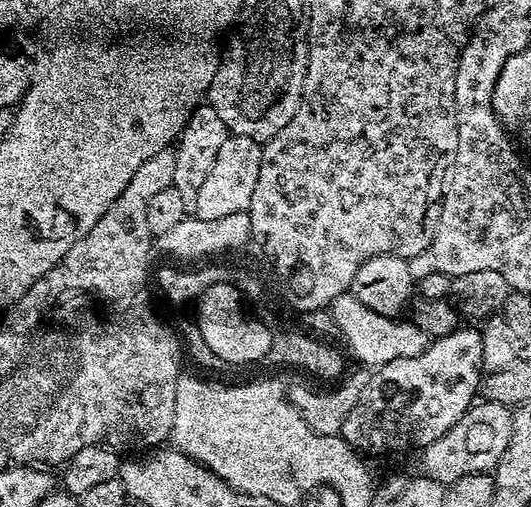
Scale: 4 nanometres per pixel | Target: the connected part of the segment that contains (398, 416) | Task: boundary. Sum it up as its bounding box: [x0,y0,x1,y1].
[339,324,482,454]

